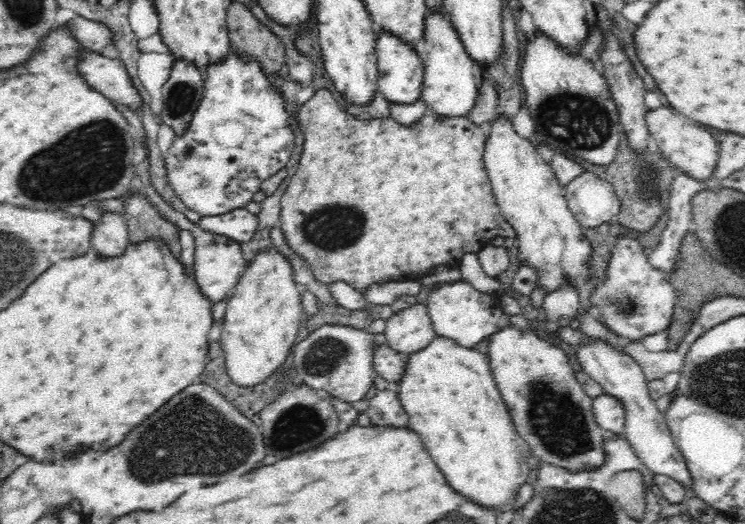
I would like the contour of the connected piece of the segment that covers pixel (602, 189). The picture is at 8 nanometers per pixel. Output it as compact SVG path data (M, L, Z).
M583 170L582 174L562 187L565 191L568 206L582 227L599 226L604 222L608 222L613 215L619 213L621 205L619 198L613 186L605 180L604 176Z

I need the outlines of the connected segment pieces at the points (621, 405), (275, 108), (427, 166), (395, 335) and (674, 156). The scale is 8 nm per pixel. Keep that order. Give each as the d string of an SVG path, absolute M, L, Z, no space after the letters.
M604 393L594 400L594 414L600 427L615 433L626 428L626 403L620 397Z
M228 51L203 68L204 94L188 128L174 136L165 152L167 179L184 204L202 216L216 216L244 207L260 191L261 184L286 167L298 144L294 116L288 110L286 92L270 79L256 55Z
M322 88L300 108L298 121L304 133L304 152L300 158L300 165L295 176L290 180L284 196L282 196L282 228L289 245L302 255L302 258L313 267L318 280L327 284L334 280L344 280L350 286L361 292L361 288L376 281L414 280L416 275L423 273L428 267L440 263L458 264L462 255L466 252L480 251L490 244L495 237L517 237L516 227L504 217L496 193L492 187L487 169L484 163L484 151L486 136L476 124L463 114L460 116L445 116L437 110L428 110L420 120L407 126L390 116L373 116L363 118L357 114L351 114L342 108L342 104L336 100L336 96Z
M418 301L395 312L385 325L386 343L405 355L424 348L437 335L428 305Z
M668 104L647 108L646 117L649 133L652 133L656 142L662 146L662 152L666 154L666 158L670 159L675 166L680 168L682 172L689 172L689 174L696 176L699 180L704 180L712 174L712 170L718 162L719 148L715 142L712 142L714 138L708 132L708 128L686 118L684 114L676 112Z

